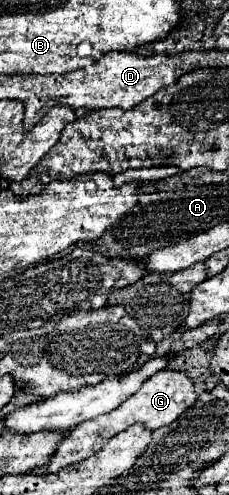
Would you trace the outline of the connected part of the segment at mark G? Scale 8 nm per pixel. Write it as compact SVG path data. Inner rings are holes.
M161 370L157 374L153 374L151 378L147 378L143 382L143 386L133 394L129 396L119 408L115 408L113 412L109 414L103 414L103 416L97 416L93 420L87 420L79 426L75 426L73 430L67 432L67 436L57 444L57 450L53 452L53 456L49 458L49 464L45 466L39 466L35 470L31 470L33 474L49 474L49 472L59 472L61 468L65 466L73 466L73 464L79 464L81 460L89 458L91 454L95 454L97 450L101 450L101 446L113 438L115 434L127 430L129 426L133 424L143 424L147 430L157 430L161 426L167 426L171 424L183 410L187 410L189 406L193 406L197 400L197 394L195 394L195 388L193 388L193 382L189 380L187 374L183 372L173 372L173 370Z

